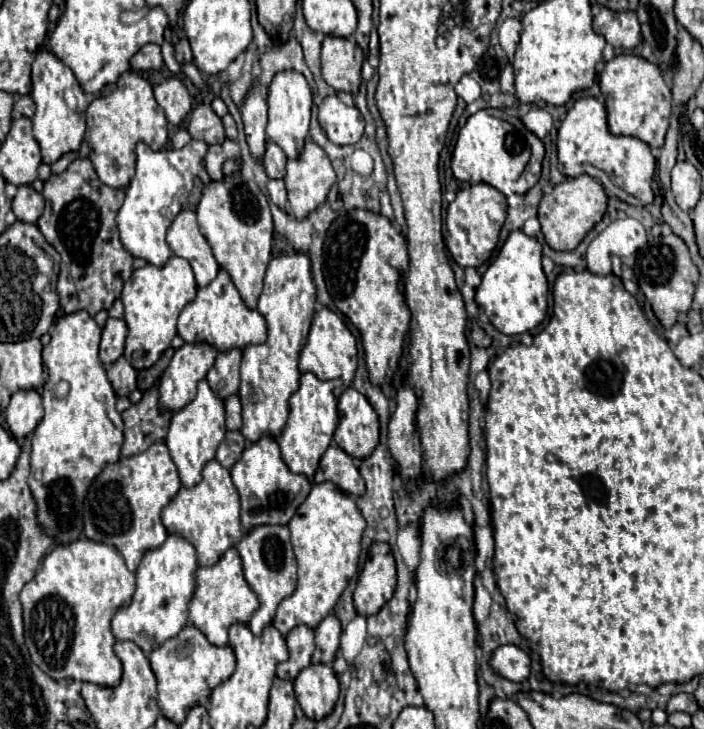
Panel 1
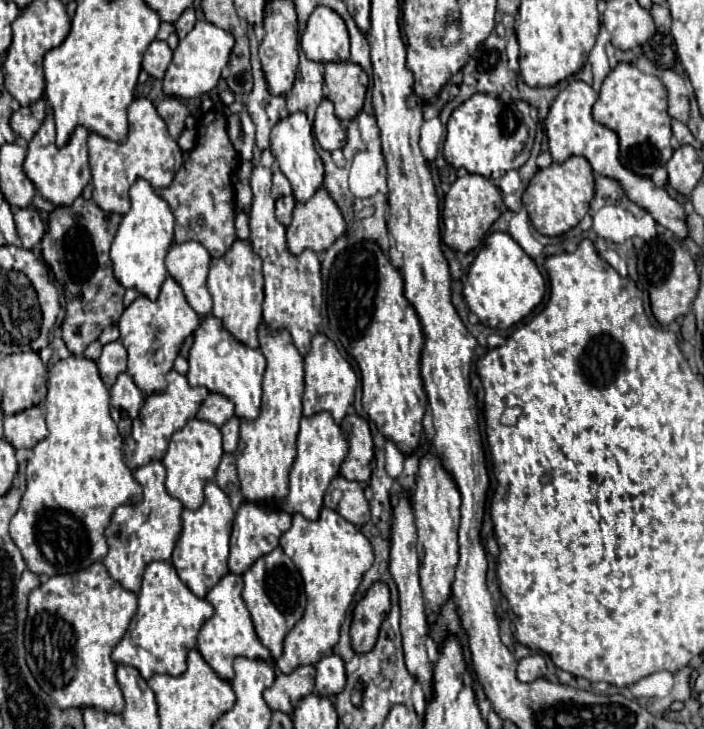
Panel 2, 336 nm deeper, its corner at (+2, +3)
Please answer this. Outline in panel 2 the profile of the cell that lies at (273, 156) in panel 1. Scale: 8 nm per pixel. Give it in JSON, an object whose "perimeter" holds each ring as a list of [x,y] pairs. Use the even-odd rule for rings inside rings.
{"perimeter":[[[277,171],[273,175],[273,197],[279,199],[279,197],[285,197],[285,195],[291,195],[291,185],[289,185],[287,177],[281,171]]]}

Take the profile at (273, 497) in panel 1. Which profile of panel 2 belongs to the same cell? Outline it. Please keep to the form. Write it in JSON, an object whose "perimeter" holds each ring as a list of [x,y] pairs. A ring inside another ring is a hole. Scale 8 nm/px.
{"perimeter":[[[241,503],[237,515],[235,515],[235,523],[233,523],[233,533],[231,533],[231,553],[229,553],[229,571],[243,575],[245,569],[249,569],[249,565],[253,565],[253,561],[257,561],[257,557],[263,557],[265,553],[269,553],[269,549],[275,549],[279,545],[281,535],[289,529],[291,525],[291,515],[287,511],[281,511],[277,507],[261,507],[257,503]]]}

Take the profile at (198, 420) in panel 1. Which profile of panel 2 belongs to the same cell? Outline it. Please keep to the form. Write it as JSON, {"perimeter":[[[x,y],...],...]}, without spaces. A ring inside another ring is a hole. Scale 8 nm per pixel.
{"perimeter":[[[191,419],[181,431],[177,431],[171,437],[167,455],[163,457],[163,467],[167,471],[165,487],[167,493],[183,503],[185,509],[199,509],[203,505],[203,489],[205,483],[213,481],[217,465],[223,457],[223,447],[221,447],[221,431],[205,421]]]}

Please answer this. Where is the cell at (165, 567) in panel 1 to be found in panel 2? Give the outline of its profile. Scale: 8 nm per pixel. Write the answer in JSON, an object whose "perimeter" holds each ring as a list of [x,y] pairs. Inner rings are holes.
{"perimeter":[[[167,561],[147,565],[139,591],[139,609],[125,633],[113,649],[113,663],[135,667],[143,679],[157,673],[179,677],[187,669],[187,653],[197,647],[201,625],[213,615],[211,603],[195,597],[179,579],[175,567]]]}

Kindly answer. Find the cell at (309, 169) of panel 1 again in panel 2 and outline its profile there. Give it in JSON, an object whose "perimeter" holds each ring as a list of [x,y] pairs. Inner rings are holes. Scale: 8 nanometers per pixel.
{"perimeter":[[[319,189],[307,203],[297,203],[293,211],[293,221],[287,227],[287,245],[293,255],[301,255],[305,249],[311,249],[315,253],[327,251],[339,237],[345,235],[345,221],[341,211],[337,209],[335,201],[329,197],[325,189]]]}

